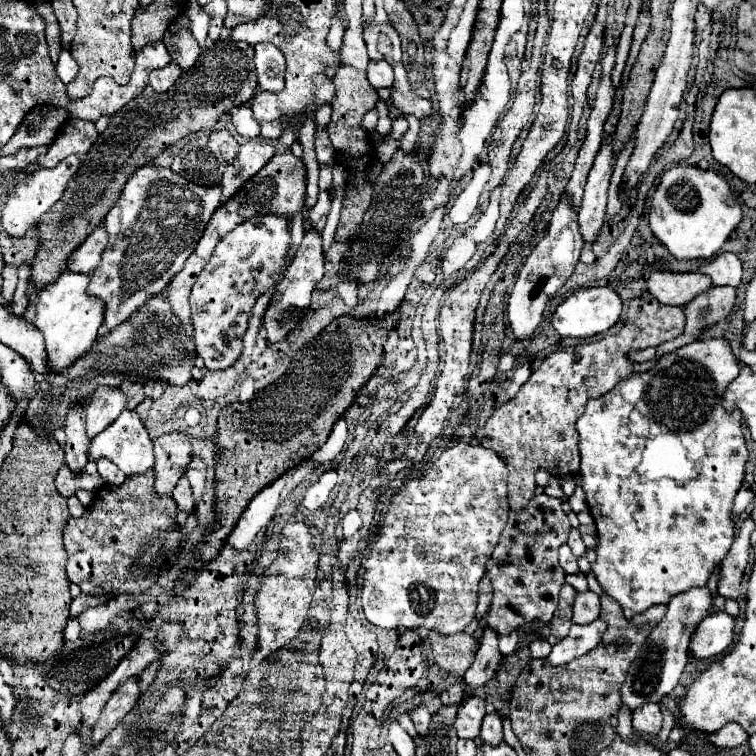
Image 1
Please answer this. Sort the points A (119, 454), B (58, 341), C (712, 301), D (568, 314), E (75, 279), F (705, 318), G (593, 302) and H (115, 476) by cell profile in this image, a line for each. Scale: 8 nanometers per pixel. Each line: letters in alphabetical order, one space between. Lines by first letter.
A
B E
C F
D G
H

